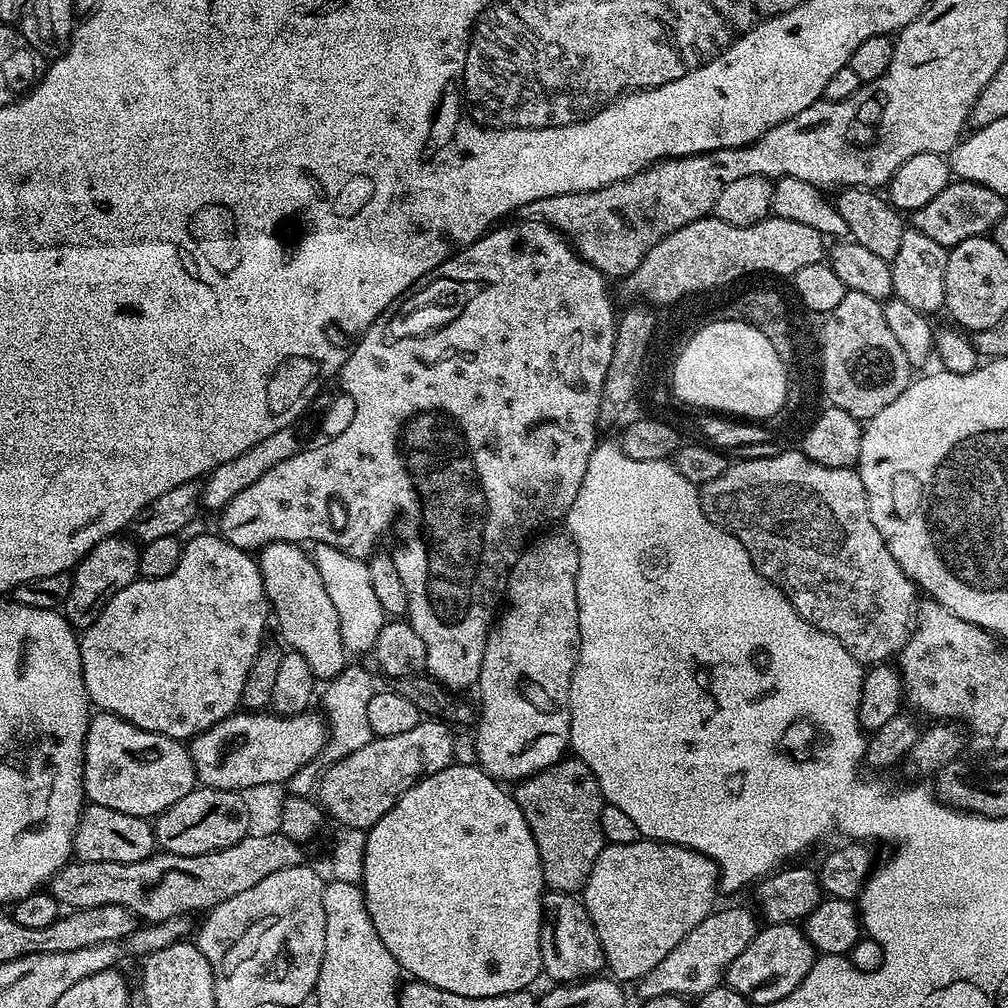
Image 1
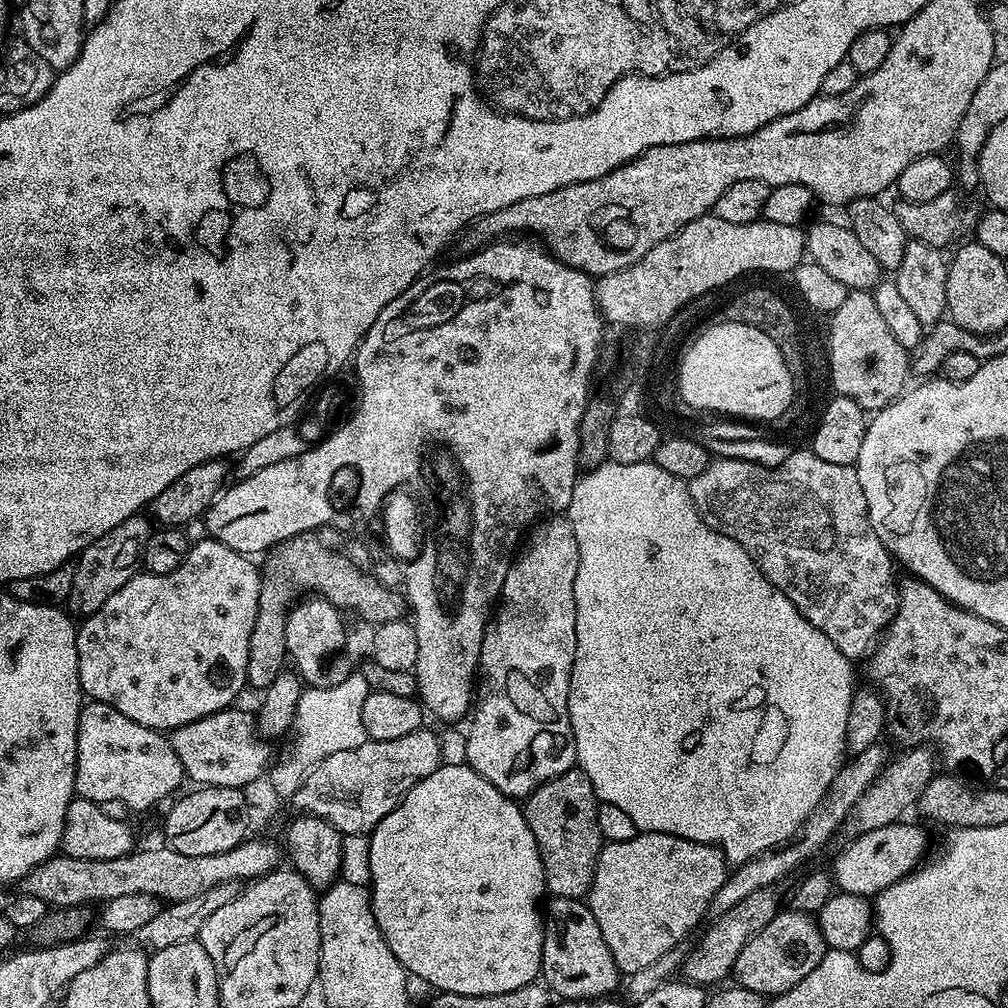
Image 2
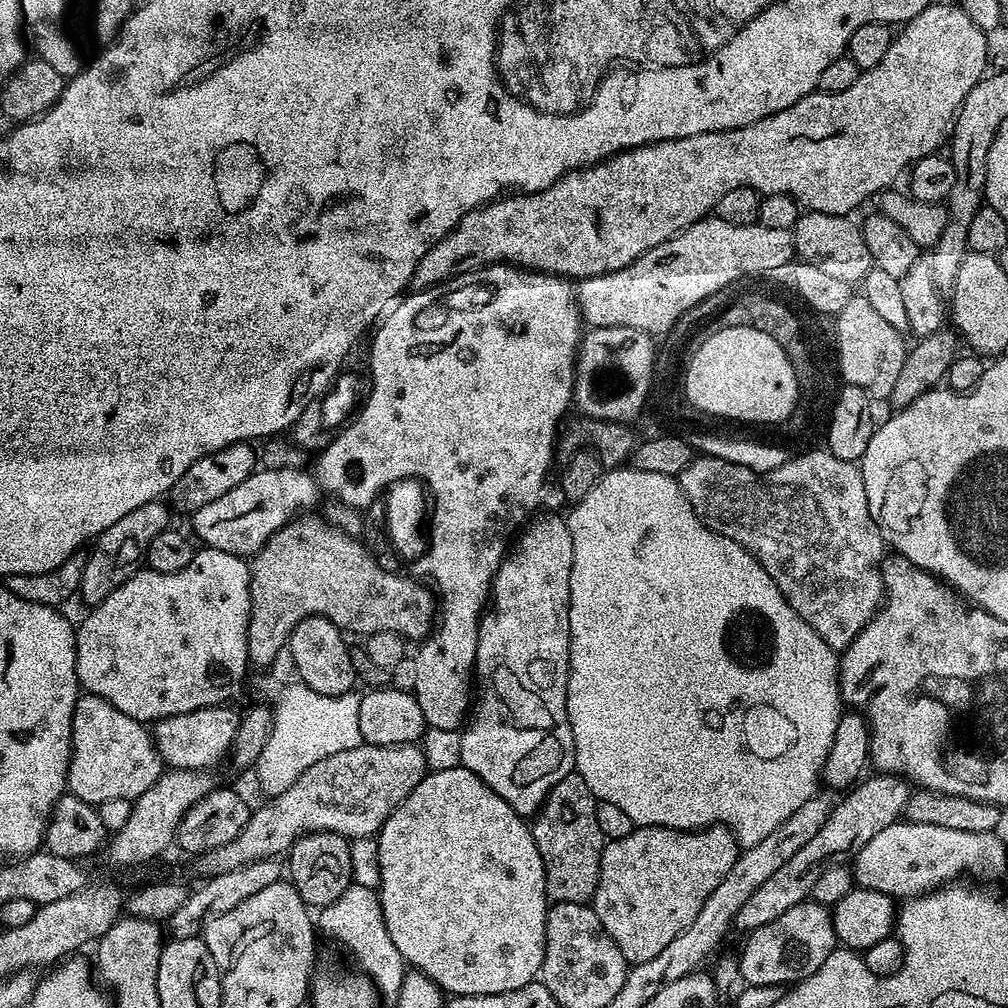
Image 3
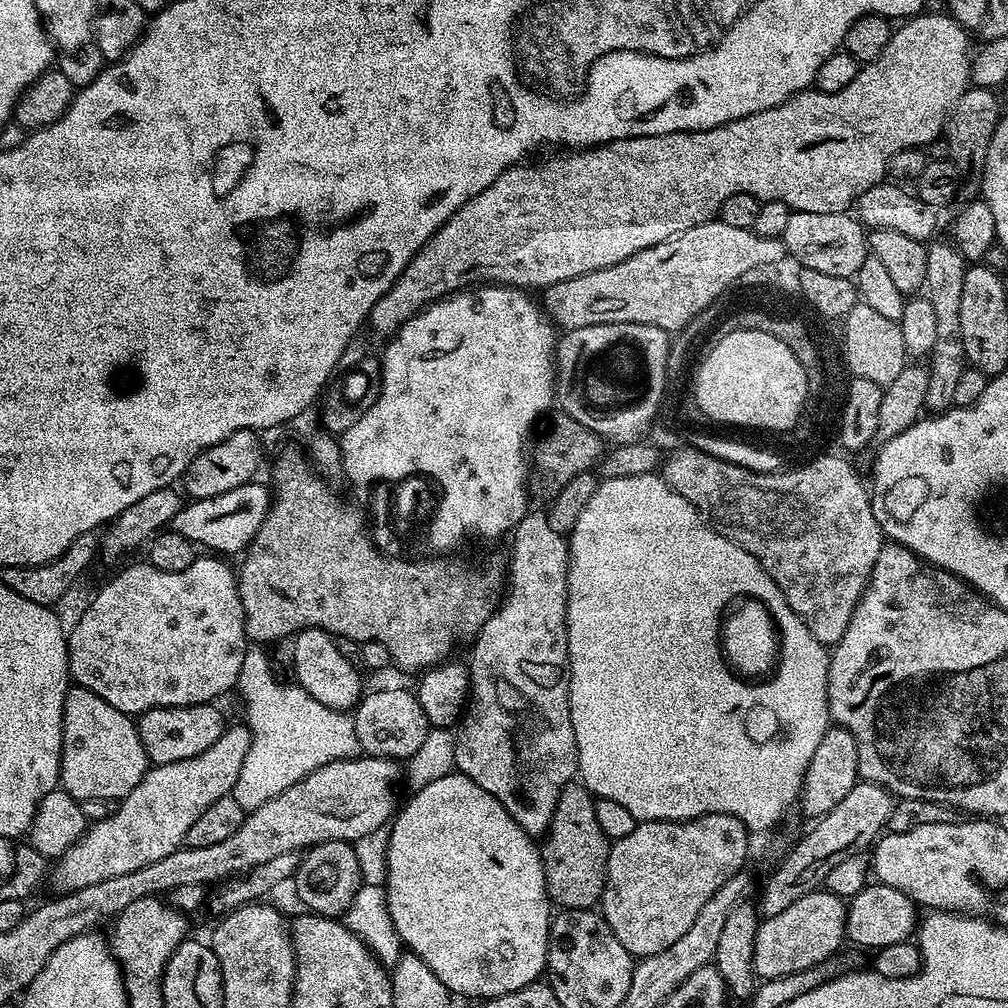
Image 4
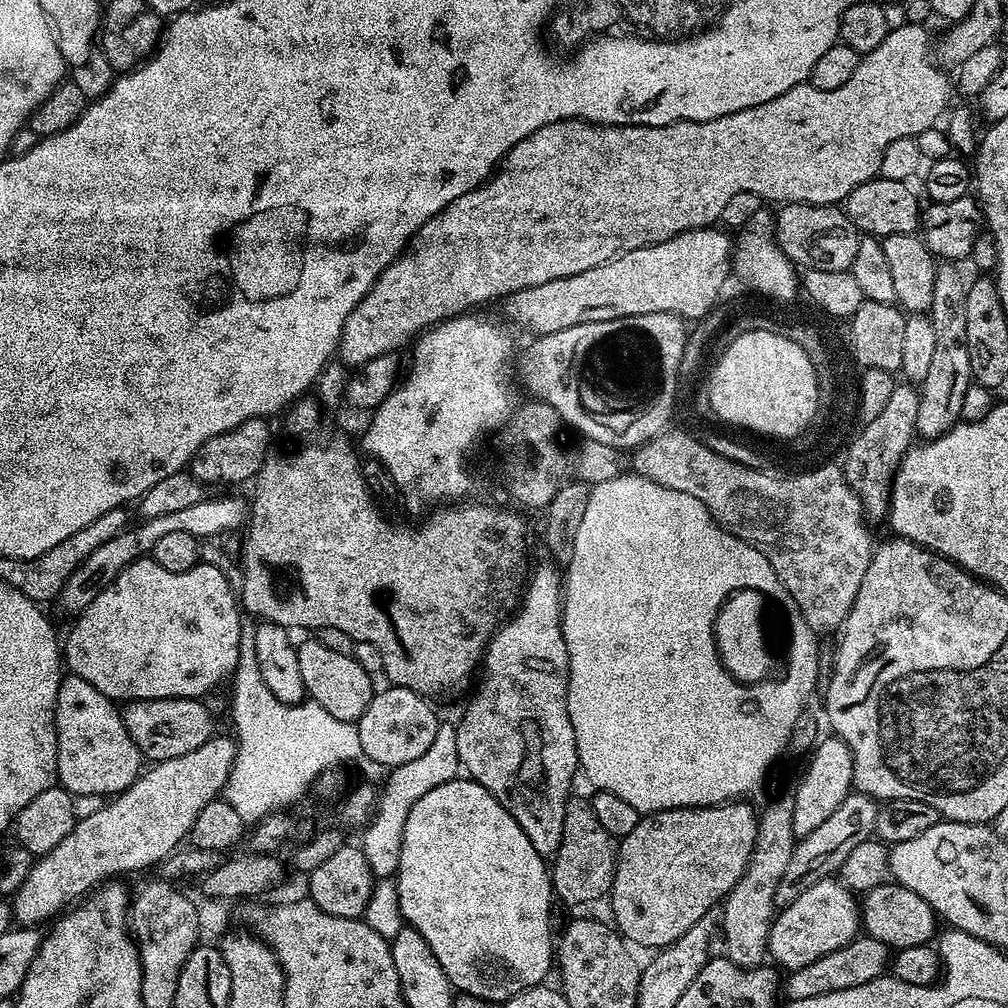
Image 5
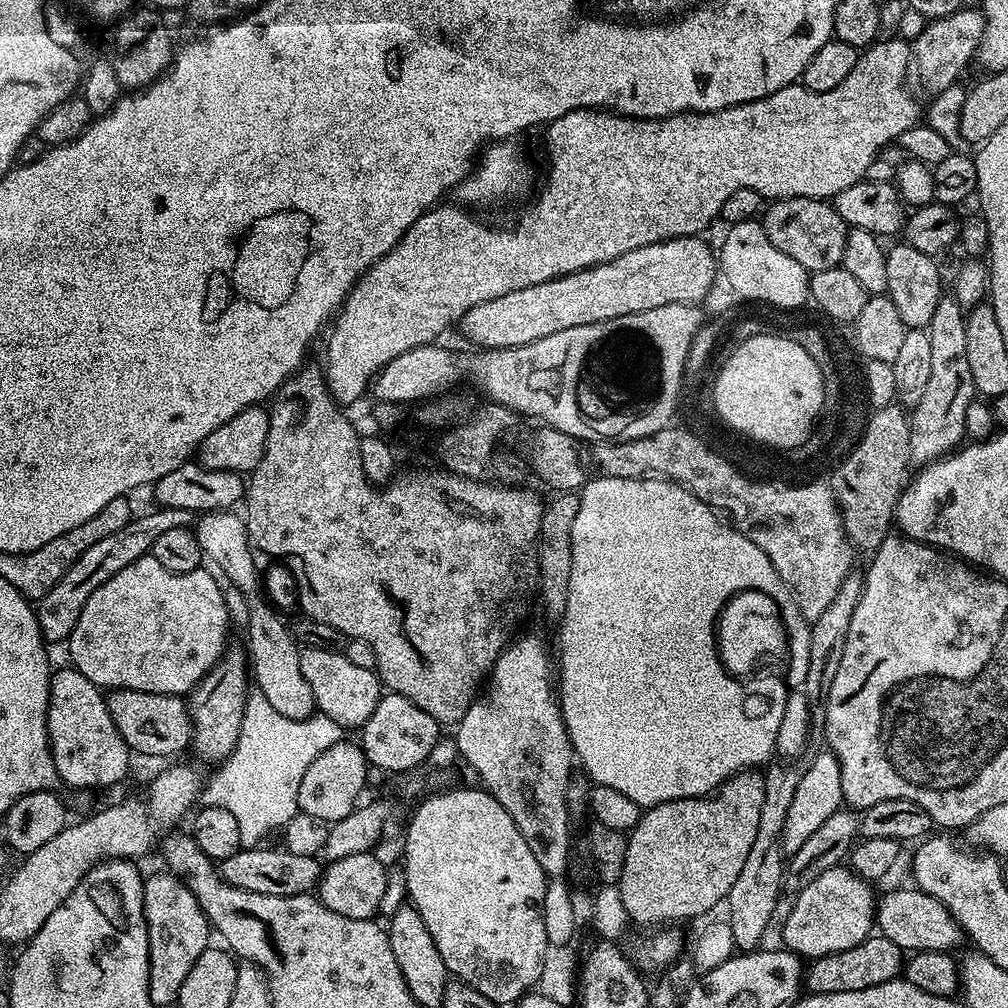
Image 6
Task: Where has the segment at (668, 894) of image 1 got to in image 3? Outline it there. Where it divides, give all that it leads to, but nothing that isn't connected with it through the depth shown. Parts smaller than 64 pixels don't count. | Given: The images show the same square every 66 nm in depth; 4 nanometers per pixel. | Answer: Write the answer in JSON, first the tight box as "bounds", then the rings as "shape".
{"bounds":[590,824,741,965],"shape":[[[722,824],[690,832],[633,827],[626,838],[605,843],[598,886],[590,903],[629,965],[650,962],[698,918],[706,898],[726,878],[741,851],[736,836]]]}

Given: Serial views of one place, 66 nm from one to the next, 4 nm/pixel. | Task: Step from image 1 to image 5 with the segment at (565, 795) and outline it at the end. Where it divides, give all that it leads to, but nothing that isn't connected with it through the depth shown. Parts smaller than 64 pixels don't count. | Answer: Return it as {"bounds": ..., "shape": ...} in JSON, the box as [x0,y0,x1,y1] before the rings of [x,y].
{"bounds":[550,799,617,904],"shape":[[[569,799],[565,806],[562,840],[550,860],[550,879],[557,901],[564,904],[588,904],[600,900],[612,891],[616,869],[617,837],[606,834],[606,829],[594,818],[594,810],[587,799]]]}

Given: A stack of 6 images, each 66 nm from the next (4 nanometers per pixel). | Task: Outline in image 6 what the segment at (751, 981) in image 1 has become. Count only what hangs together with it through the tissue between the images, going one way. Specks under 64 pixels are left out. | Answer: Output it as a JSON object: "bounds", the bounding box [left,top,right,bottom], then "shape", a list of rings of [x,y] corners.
{"bounds":[783,866,878,958],"shape":[[[837,866],[826,870],[826,874],[818,874],[810,886],[795,893],[793,900],[796,901],[784,920],[783,947],[801,958],[815,958],[858,946],[858,942],[874,932],[878,896],[872,893],[872,888],[869,881],[848,866]]]}

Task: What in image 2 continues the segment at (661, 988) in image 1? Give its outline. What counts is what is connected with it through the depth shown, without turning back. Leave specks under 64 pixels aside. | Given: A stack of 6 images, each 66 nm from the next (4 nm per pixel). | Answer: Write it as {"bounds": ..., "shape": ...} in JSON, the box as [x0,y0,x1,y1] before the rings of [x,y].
{"bounds":[682,887,782,986],"shape":[[[775,887],[754,890],[746,894],[746,898],[738,902],[738,906],[730,906],[730,910],[719,913],[715,917],[716,921],[699,933],[700,941],[692,949],[687,949],[682,965],[683,979],[689,984],[701,986],[716,983],[719,985],[724,982],[719,980],[729,979],[732,976],[734,962],[738,962],[738,954],[742,954],[746,942],[750,942],[750,938],[754,938],[754,934],[759,934],[782,910],[780,896],[776,891]]]}

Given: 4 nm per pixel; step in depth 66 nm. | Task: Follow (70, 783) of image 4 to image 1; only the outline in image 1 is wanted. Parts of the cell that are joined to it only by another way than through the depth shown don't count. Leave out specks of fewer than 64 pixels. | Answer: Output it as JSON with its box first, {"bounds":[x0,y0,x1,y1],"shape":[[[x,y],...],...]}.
{"bounds":[84,711,198,818],"shape":[[[97,711],[89,719],[84,743],[84,794],[91,803],[155,818],[198,787],[196,767],[181,741],[142,730],[122,717]]]}

